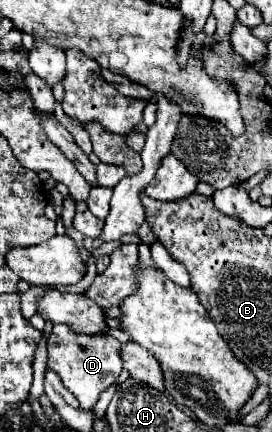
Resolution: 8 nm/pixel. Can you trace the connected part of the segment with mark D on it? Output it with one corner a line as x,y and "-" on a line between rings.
57,324
51,330
47,346
49,346
47,366
53,368
61,376
65,388
69,388
69,392
73,392
77,396
79,404
85,410
95,406
95,402
99,400
99,394
105,388
109,388
123,370
121,342
109,334
85,336
85,334
73,332
71,326
67,326
67,324

